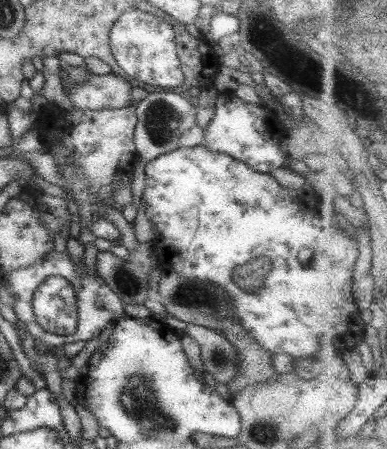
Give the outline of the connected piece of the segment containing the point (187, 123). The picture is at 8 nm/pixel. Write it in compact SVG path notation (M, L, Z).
M174 92L147 93L146 98L134 104L134 108L137 122L133 130L133 145L142 164L174 150L178 146L180 135L197 126L195 105L190 105L186 99Z

